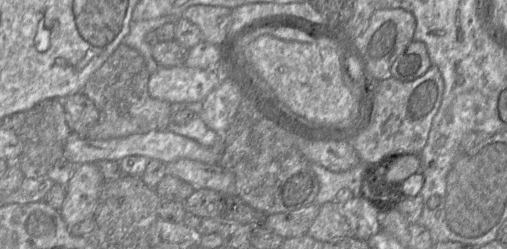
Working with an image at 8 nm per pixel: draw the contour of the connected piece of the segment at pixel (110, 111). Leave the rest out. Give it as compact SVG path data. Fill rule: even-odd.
M120 43L85 84L82 93L99 111L98 121L85 136L92 140L127 137L150 131L167 130L171 122L170 104L152 98L148 92L150 73L143 56L134 48Z

